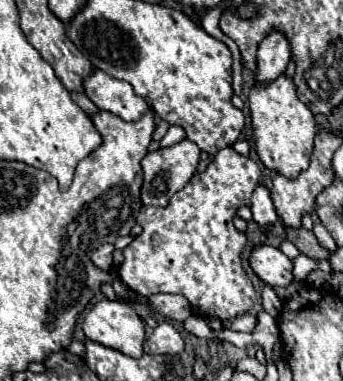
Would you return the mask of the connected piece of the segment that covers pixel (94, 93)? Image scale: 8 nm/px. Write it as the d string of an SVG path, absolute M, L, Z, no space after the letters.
M99 69L85 79L85 93L101 111L109 111L125 121L137 121L149 111L147 99L135 95L129 83L113 79Z

